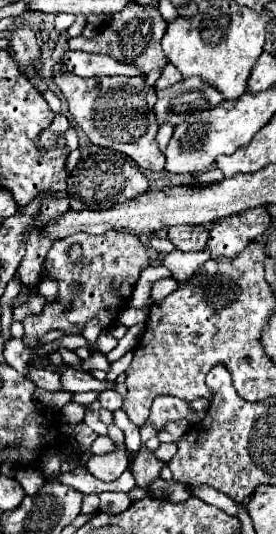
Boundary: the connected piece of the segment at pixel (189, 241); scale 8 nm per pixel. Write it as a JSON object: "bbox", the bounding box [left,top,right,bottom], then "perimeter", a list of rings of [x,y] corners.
{"bbox":[168,226,208,252],"perimeter":[[[174,226],[168,230],[170,242],[182,252],[200,252],[206,248],[208,232],[200,226]]]}

